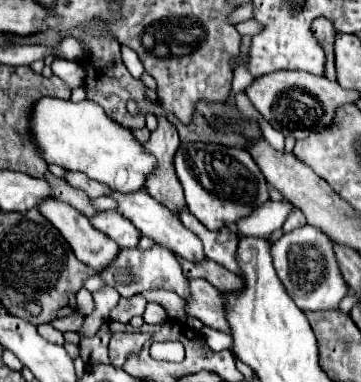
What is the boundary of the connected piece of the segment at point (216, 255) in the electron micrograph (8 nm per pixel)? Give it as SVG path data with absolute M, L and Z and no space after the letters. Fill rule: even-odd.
M189 209L179 211L179 219L189 231L193 231L201 239L207 259L227 267L233 273L239 273L239 267L235 261L235 249L237 249L237 235L235 233L231 233L227 227L223 227L221 231L207 231L199 223L199 219L195 219L189 213Z

